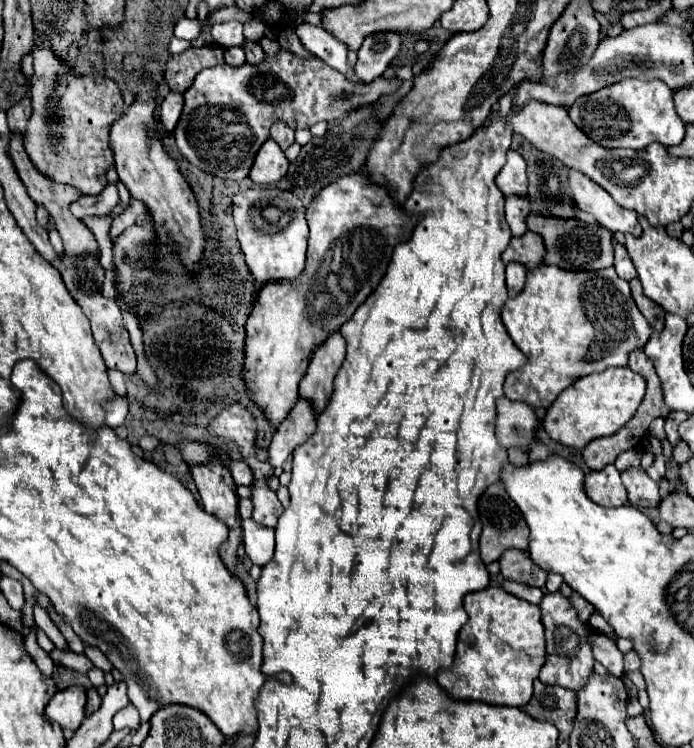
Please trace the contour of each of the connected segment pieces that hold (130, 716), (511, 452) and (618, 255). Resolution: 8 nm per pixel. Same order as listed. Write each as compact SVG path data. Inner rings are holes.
M132 705L120 709L113 717L113 727L116 731L120 731L120 729L124 729L124 727L138 729L138 725L140 725L140 717L138 717L138 711L136 711Z
M511 448L508 450L508 460L514 466L520 467L528 462L529 454L523 452L519 448Z
M620 243L614 245L614 269L616 269L618 277L622 277L622 279L626 279L626 281L630 281L630 279L636 277L634 263L630 261L630 257L628 257L628 253L626 253L626 249L624 249L624 245L620 245Z

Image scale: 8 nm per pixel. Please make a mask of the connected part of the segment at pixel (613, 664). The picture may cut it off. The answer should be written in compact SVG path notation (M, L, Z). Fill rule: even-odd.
M588 631L588 643L592 645L592 653L594 657L616 677L622 677L624 669L622 669L622 653L618 651L616 643L610 641L606 635L602 633L594 633Z

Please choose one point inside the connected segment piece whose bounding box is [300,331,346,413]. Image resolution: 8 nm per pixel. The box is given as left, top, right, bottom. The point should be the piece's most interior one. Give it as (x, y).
(317, 384)

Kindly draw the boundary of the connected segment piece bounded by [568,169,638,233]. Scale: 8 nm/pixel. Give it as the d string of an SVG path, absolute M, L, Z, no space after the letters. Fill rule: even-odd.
M570 169L568 185L572 191L574 203L582 211L594 215L596 221L606 229L610 229L612 233L616 231L628 233L628 231L634 231L634 227L638 225L638 219L636 219L638 215L634 211L620 207L612 199L612 195L608 195L608 191L604 191L598 183L588 179L582 171Z

